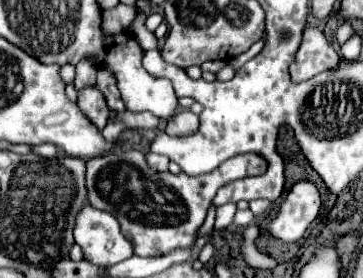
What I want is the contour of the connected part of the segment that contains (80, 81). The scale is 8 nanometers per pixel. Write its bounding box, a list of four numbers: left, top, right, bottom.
[75,61,97,91]

